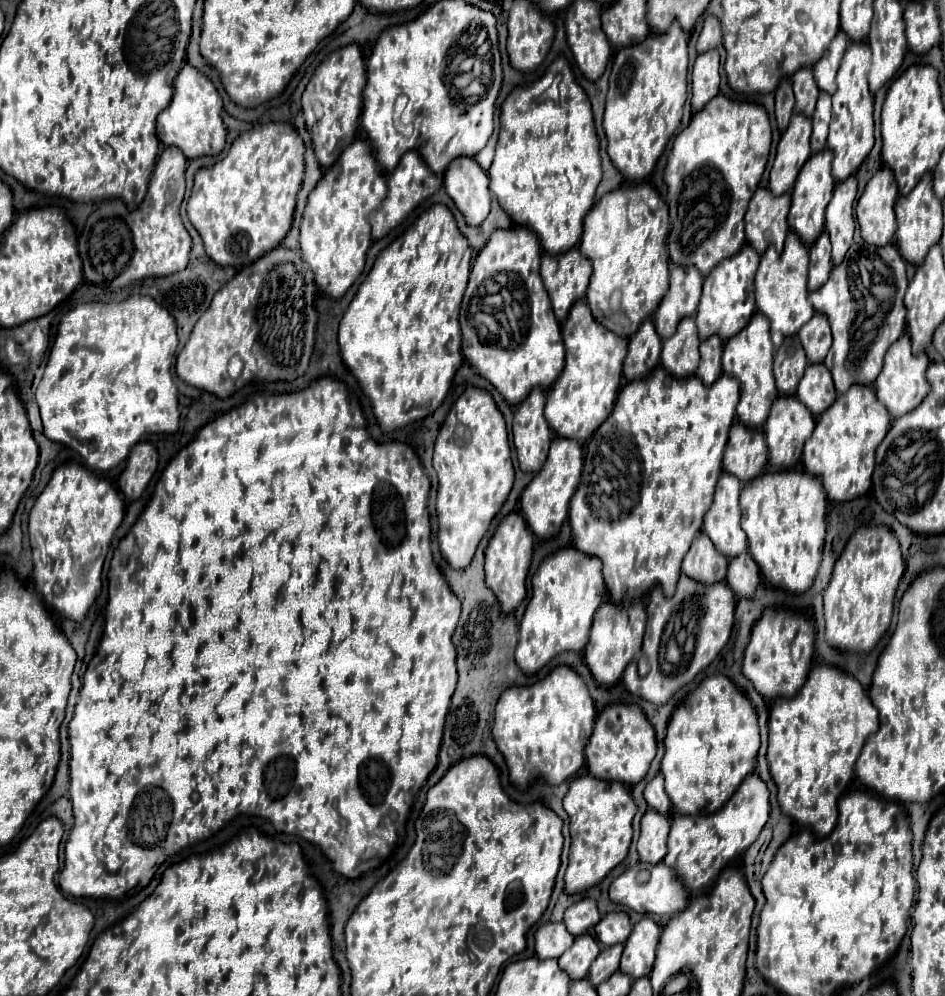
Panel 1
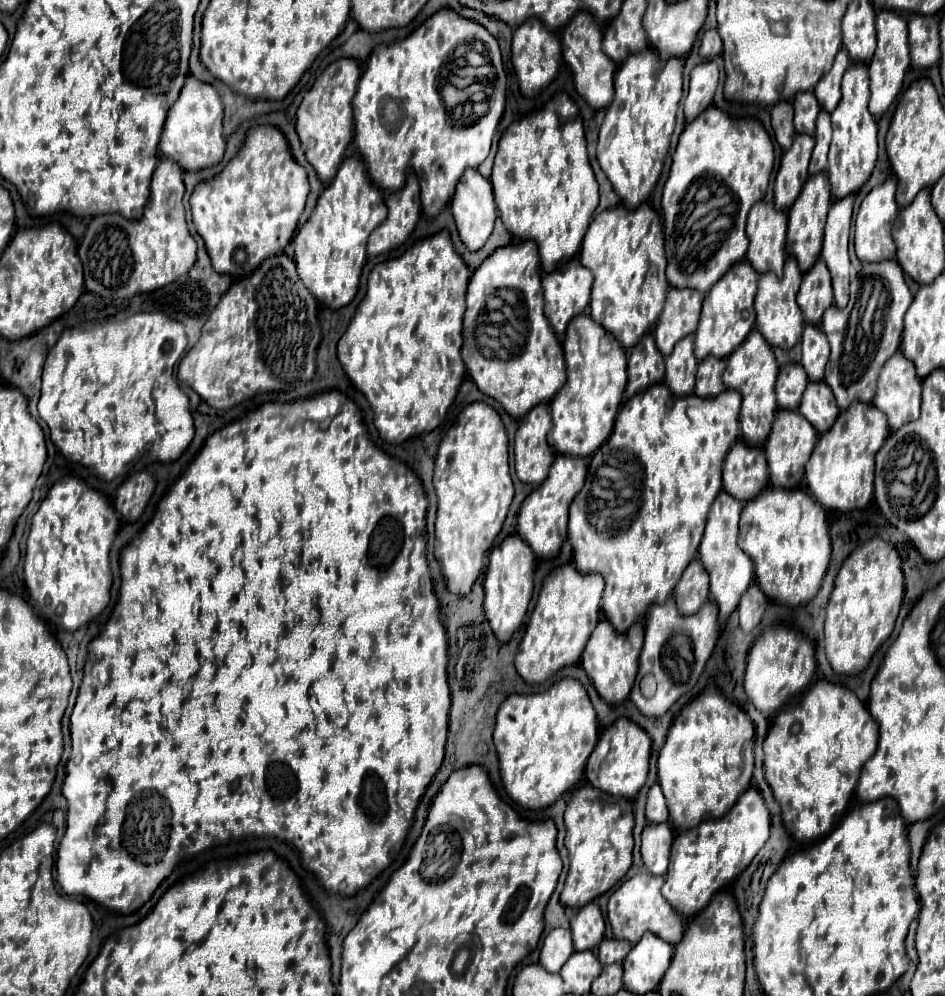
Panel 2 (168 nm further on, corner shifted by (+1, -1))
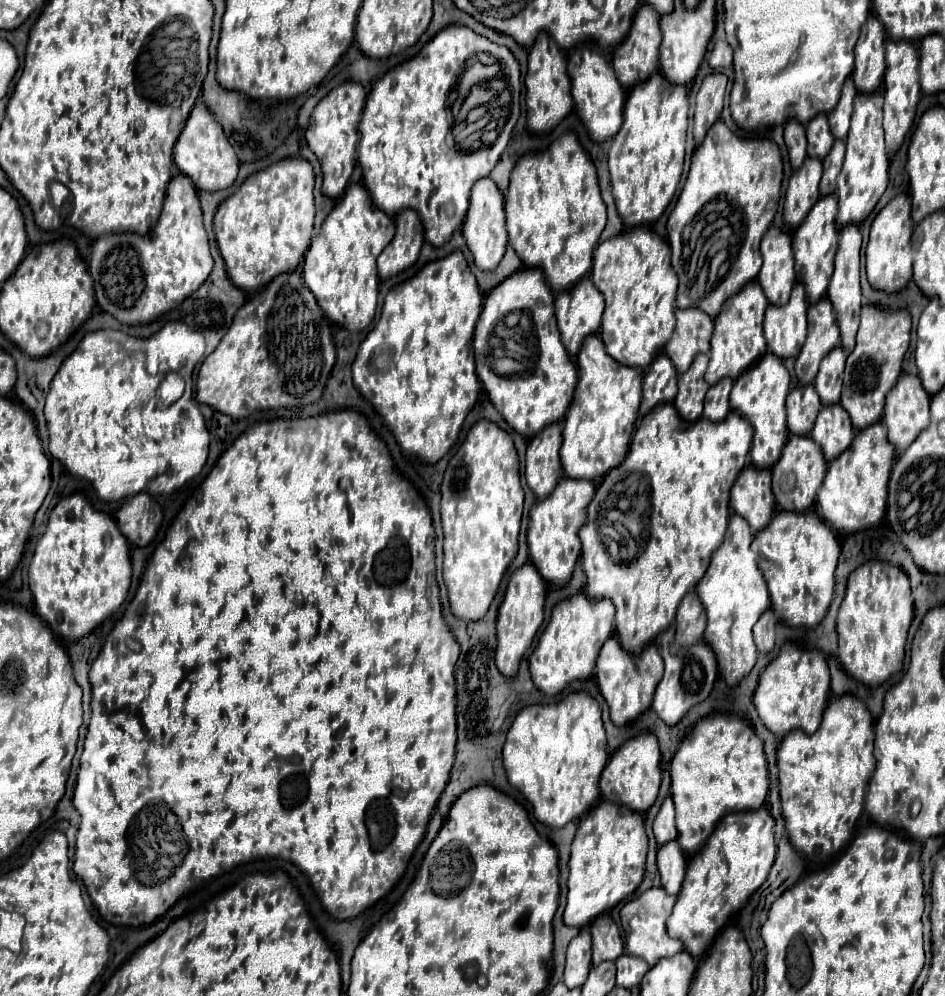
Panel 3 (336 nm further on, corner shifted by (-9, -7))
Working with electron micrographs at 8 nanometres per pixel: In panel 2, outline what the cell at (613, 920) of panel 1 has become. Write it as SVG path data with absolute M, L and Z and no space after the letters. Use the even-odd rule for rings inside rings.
M603 939L599 945L599 961L603 965L611 963L623 963L625 955L631 951L631 945L627 941L617 941L617 939Z

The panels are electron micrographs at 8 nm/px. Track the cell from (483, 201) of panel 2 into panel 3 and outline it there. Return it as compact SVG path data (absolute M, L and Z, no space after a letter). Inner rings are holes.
M479 179L471 191L471 205L463 223L463 237L467 241L469 251L475 257L475 265L483 271L491 271L497 267L505 253L507 231L505 231L504 196L491 179Z

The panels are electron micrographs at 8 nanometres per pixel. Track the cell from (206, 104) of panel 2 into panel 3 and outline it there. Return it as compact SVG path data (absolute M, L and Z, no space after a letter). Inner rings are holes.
M201 101L195 103L195 109L185 121L183 133L179 135L179 141L175 143L175 149L173 149L173 159L179 171L189 175L193 183L197 185L197 189L205 189L205 191L217 191L217 189L231 187L239 171L239 159L231 143L227 141L223 127L217 123L213 111Z

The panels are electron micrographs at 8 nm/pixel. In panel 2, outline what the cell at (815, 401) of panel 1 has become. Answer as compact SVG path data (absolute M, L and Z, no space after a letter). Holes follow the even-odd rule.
M825 381L809 383L799 405L799 413L815 427L819 435L829 431L829 427L835 423L839 415L839 407Z

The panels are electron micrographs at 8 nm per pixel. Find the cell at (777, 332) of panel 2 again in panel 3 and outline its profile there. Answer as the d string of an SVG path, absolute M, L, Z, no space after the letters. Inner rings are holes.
M793 287L787 305L769 305L765 311L763 331L767 349L777 357L797 357L807 335L807 295L805 287Z

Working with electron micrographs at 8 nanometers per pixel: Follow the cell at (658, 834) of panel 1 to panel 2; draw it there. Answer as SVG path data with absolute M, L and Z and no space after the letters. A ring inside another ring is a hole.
M667 823L647 825L641 835L641 855L645 869L653 875L665 875L669 865L669 851L673 843L673 831Z

